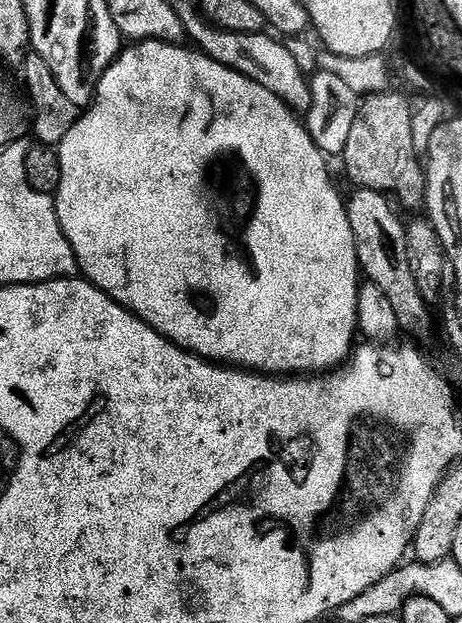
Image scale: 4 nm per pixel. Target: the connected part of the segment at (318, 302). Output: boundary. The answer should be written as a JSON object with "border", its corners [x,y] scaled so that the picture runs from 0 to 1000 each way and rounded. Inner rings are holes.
{"border":[[[297,67],[279,72],[279,75],[279,80],[275,75],[260,91],[242,101],[242,108],[221,120],[208,138],[208,156],[199,169],[167,188],[165,197],[152,205],[152,212],[143,212],[143,218],[130,226],[126,236],[130,299],[117,313],[126,360],[134,366],[143,385],[152,385],[152,398],[160,398],[171,438],[201,459],[210,459],[223,472],[236,472],[253,488],[268,491],[286,504],[297,504],[325,526],[340,530],[355,543],[366,543],[379,555],[392,555],[398,562],[426,568],[431,575],[448,575],[455,581],[491,584],[504,591],[526,591],[539,597],[561,597],[582,604],[667,604],[677,597],[716,597],[738,584],[751,583],[766,562],[762,535],[768,538],[775,530],[771,520],[775,422],[771,419],[771,400],[766,398],[766,372],[758,372],[758,353],[753,352],[747,319],[742,316],[736,319],[736,311],[727,307],[716,283],[710,281],[712,255],[680,231],[667,202],[641,191],[647,188],[636,181],[632,172],[617,169],[606,157],[593,154],[576,141],[567,141],[567,135],[472,103],[468,93],[433,85],[431,79],[405,80],[405,72],[379,67]]]}

